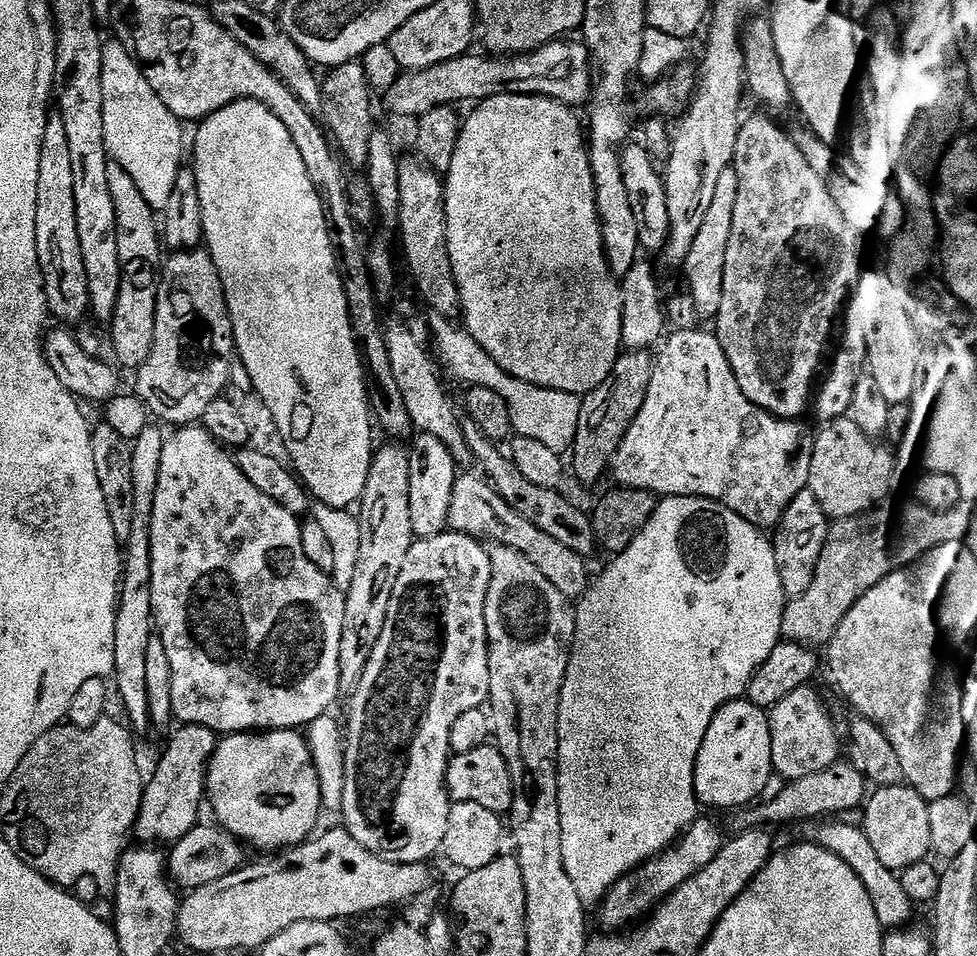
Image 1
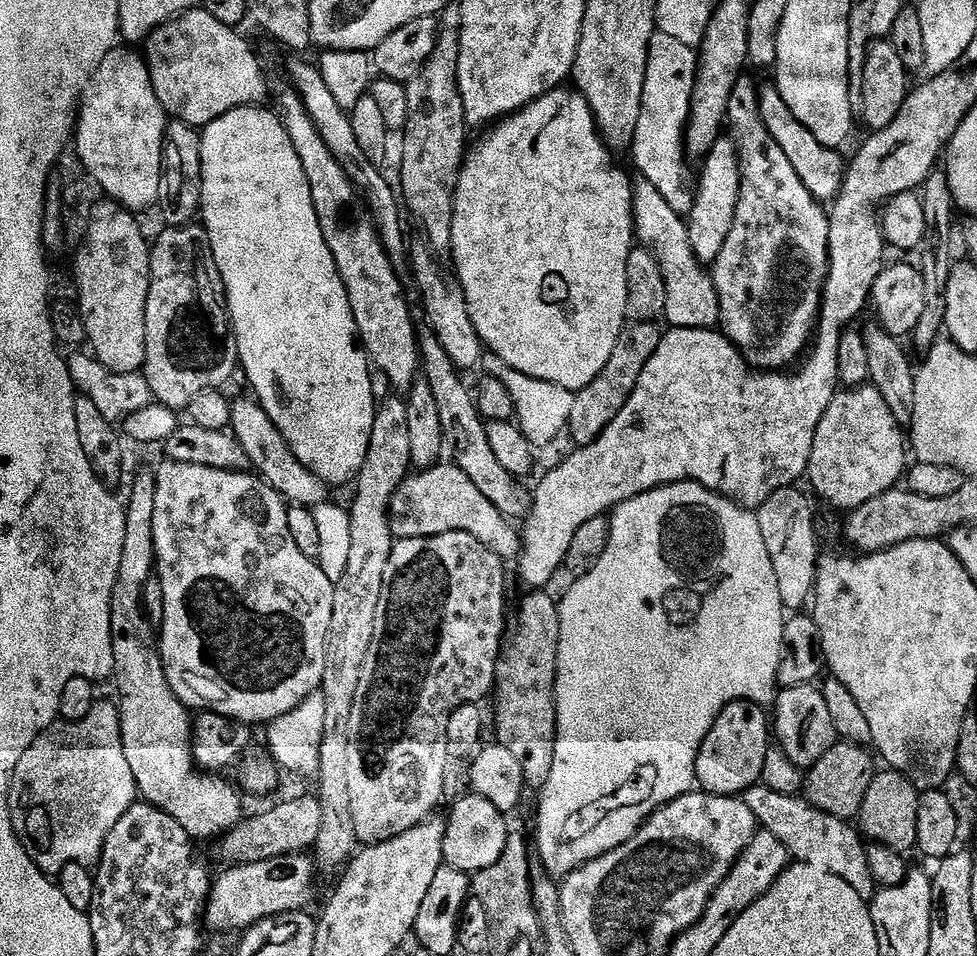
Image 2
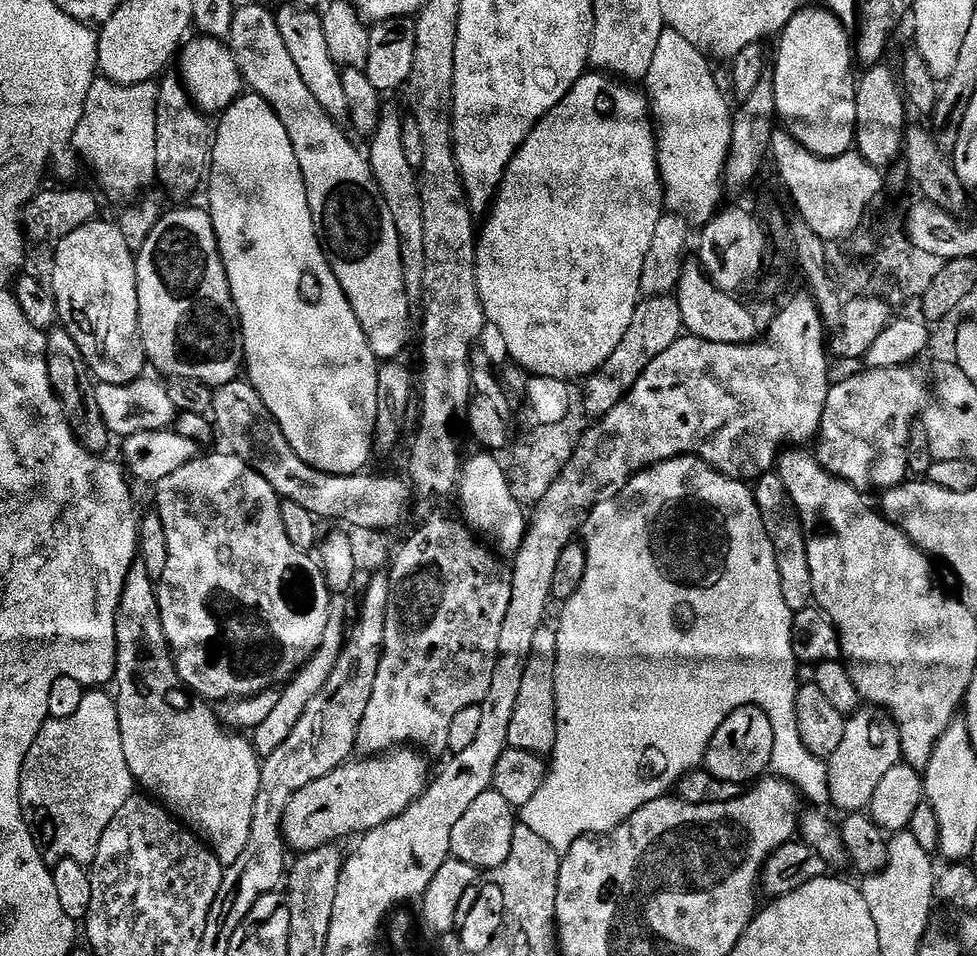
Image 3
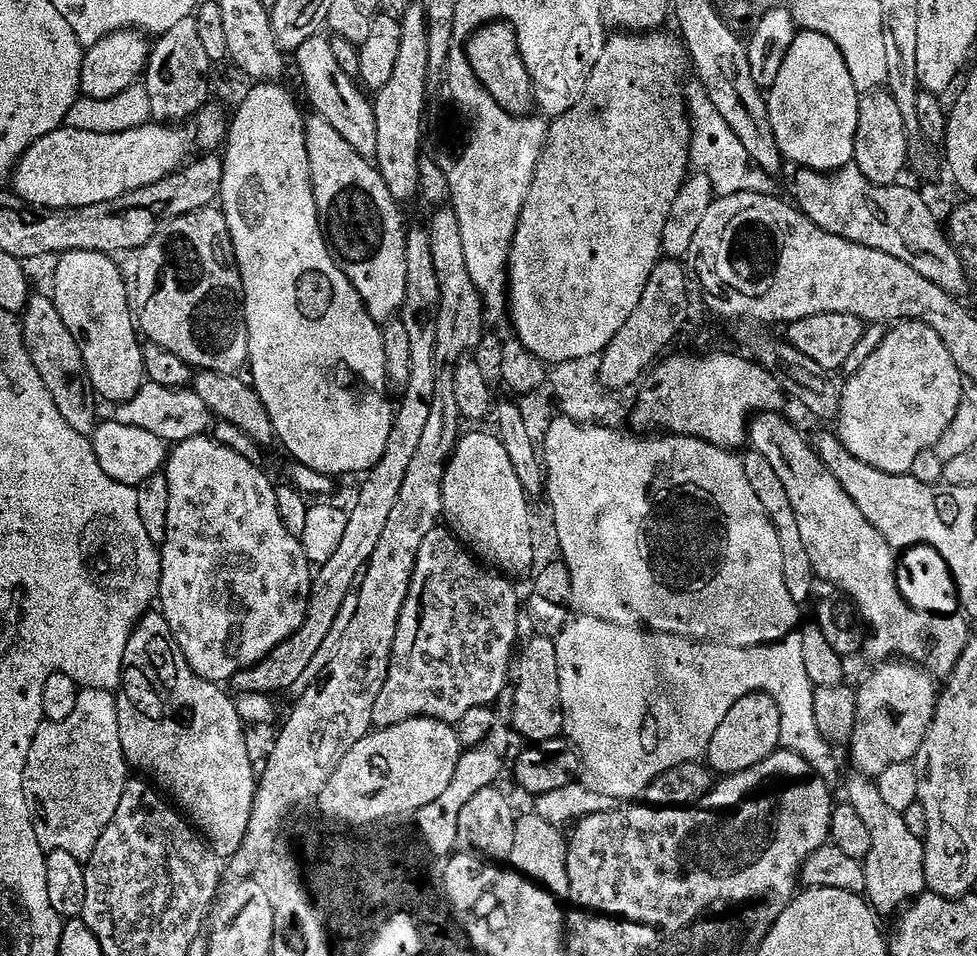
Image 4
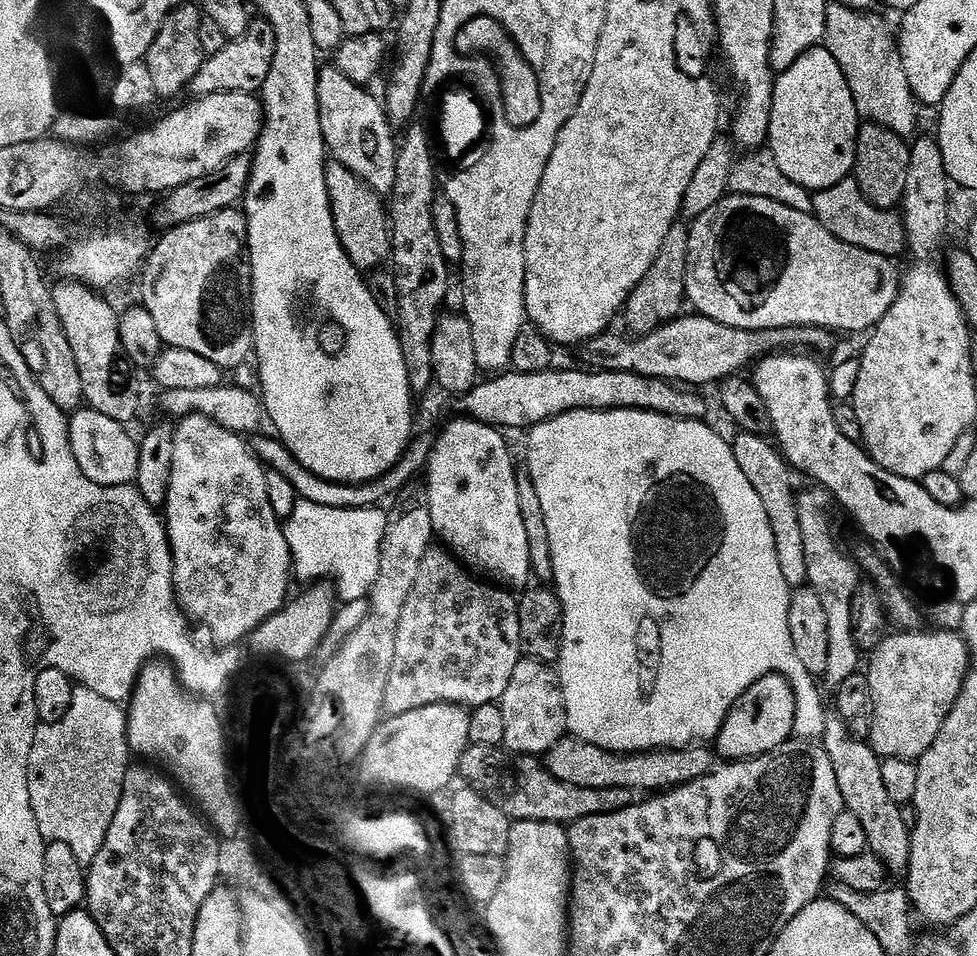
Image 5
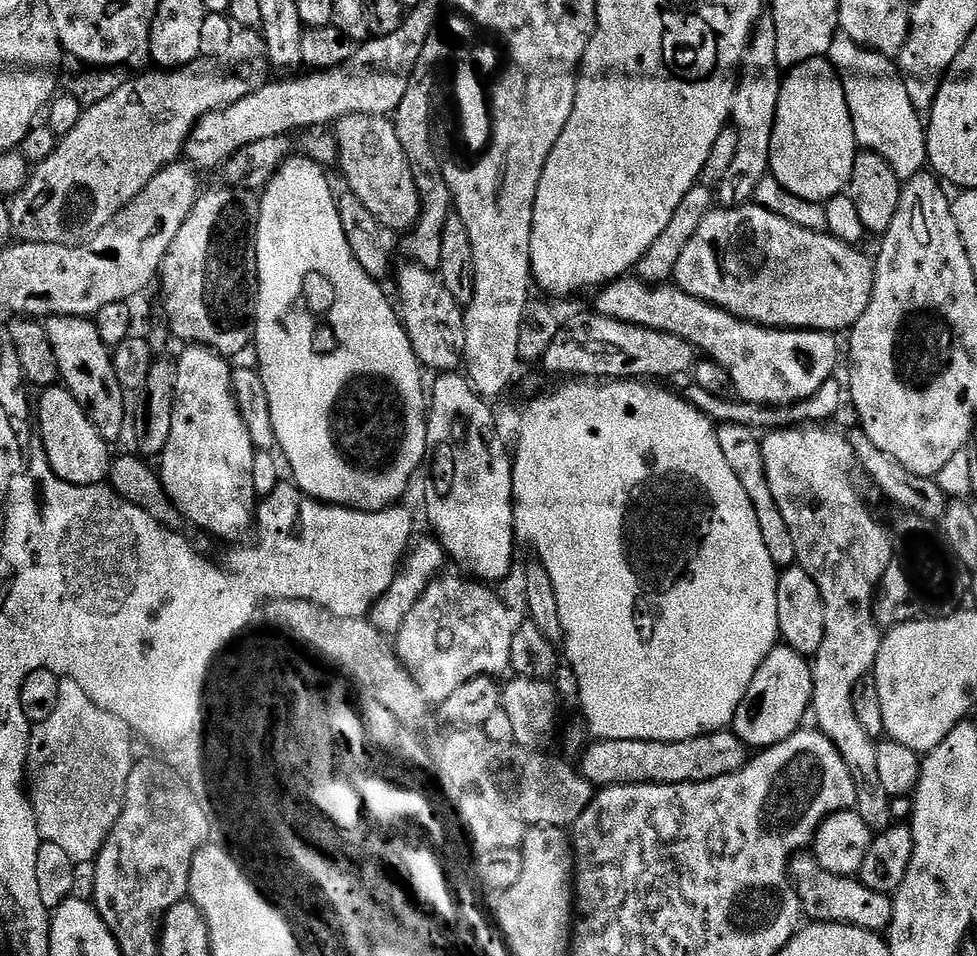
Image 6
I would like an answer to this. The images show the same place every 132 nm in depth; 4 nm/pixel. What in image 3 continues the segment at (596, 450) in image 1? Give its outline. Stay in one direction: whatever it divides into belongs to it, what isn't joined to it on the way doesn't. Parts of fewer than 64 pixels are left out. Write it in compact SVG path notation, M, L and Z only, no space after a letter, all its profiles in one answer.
M675 295L641 299L634 310L634 322L630 322L630 330L626 330L622 342L618 342L614 354L606 358L604 365L587 377L585 384L588 385L582 388L584 406L589 417L599 418L610 414L610 410L614 410L614 406L618 406L618 402L622 402L626 394L630 394L634 382L642 378L646 366L650 366L650 362L654 362L654 358L662 354L662 350L670 350L670 346L674 346L683 332L682 310L678 310Z

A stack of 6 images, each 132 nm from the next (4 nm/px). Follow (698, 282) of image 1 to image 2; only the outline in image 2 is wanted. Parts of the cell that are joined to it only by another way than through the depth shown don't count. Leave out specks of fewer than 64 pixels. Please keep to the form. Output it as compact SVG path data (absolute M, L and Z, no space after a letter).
M731 138L716 140L712 149L703 157L702 163L700 184L698 180L692 210L686 217L686 223L694 254L701 264L711 266L718 254L722 254L722 246L726 246L726 234L730 234L730 226L734 226L734 210L738 206L740 193L740 155L736 141Z

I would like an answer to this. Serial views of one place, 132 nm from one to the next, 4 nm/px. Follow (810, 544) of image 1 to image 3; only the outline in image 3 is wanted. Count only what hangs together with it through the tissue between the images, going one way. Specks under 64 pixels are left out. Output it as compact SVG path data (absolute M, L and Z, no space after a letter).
M765 474L755 481L756 505L764 519L770 542L774 546L774 558L778 562L778 574L782 578L782 598L792 613L813 607L812 579L810 578L810 558L806 554L806 538L800 515L792 505L790 494L779 475Z

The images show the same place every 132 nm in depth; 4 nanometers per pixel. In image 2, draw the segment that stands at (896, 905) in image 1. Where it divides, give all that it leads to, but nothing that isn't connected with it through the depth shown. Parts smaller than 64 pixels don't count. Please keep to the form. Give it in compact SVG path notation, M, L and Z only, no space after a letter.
M762 782L741 793L740 798L753 811L757 823L765 831L774 834L795 861L842 878L846 886L858 890L863 900L871 901L876 895L878 885L874 874L870 874L865 837L849 821L839 820L812 807L807 799L799 795L780 795L771 785L766 786Z

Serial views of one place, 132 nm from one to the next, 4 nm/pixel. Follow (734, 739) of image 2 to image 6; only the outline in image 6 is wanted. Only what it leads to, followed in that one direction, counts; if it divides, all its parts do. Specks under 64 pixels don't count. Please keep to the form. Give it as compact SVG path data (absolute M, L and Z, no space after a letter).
M777 646L758 666L730 728L749 749L763 750L778 742L786 742L794 733L801 731L804 715L812 706L812 666L793 648Z

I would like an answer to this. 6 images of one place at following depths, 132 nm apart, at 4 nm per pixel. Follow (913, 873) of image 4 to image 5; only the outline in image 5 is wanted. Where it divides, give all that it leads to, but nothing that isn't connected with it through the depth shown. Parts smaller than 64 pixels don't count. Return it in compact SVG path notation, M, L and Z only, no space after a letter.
M829 714L826 718L826 730L822 737L822 746L826 750L830 762L834 762L834 774L838 777L838 790L842 790L845 809L852 812L854 818L858 818L858 822L862 822L862 830L866 830L868 851L884 863L884 867L888 869L889 873L907 873L910 850L912 849L912 834L902 822L901 805L892 801L890 793L886 791L886 785L882 782L881 757L877 756L871 743L865 742L861 737L855 735L838 714Z

